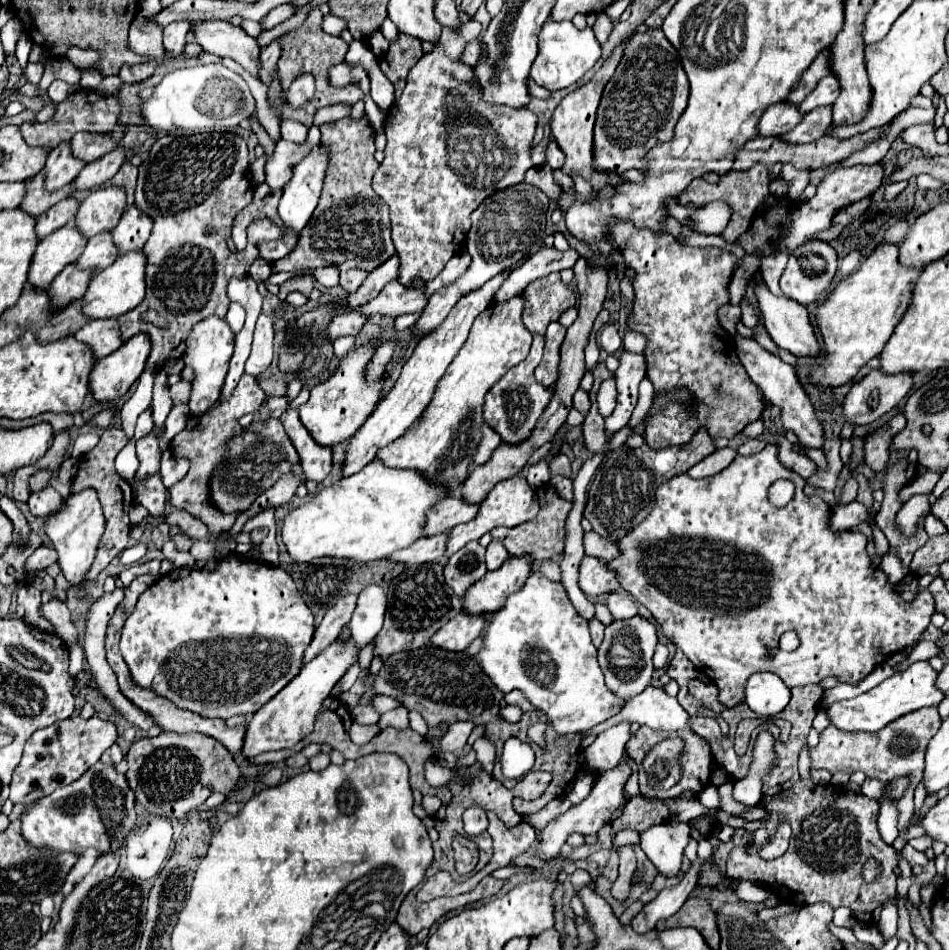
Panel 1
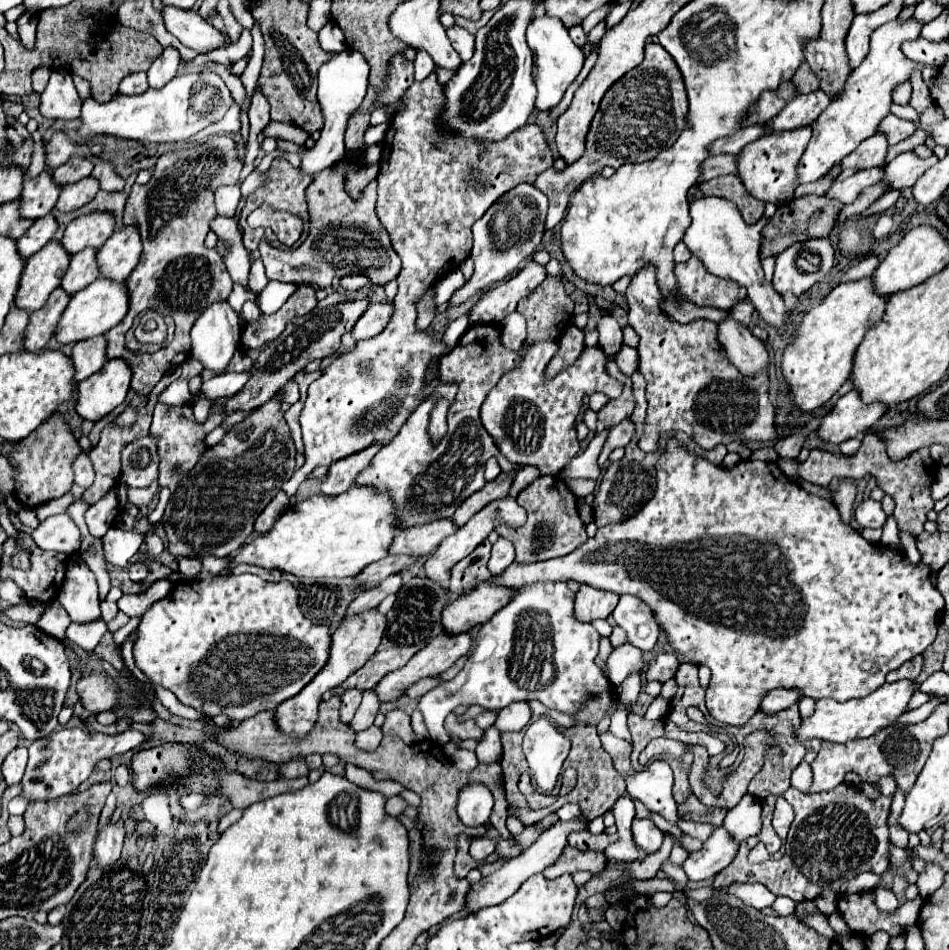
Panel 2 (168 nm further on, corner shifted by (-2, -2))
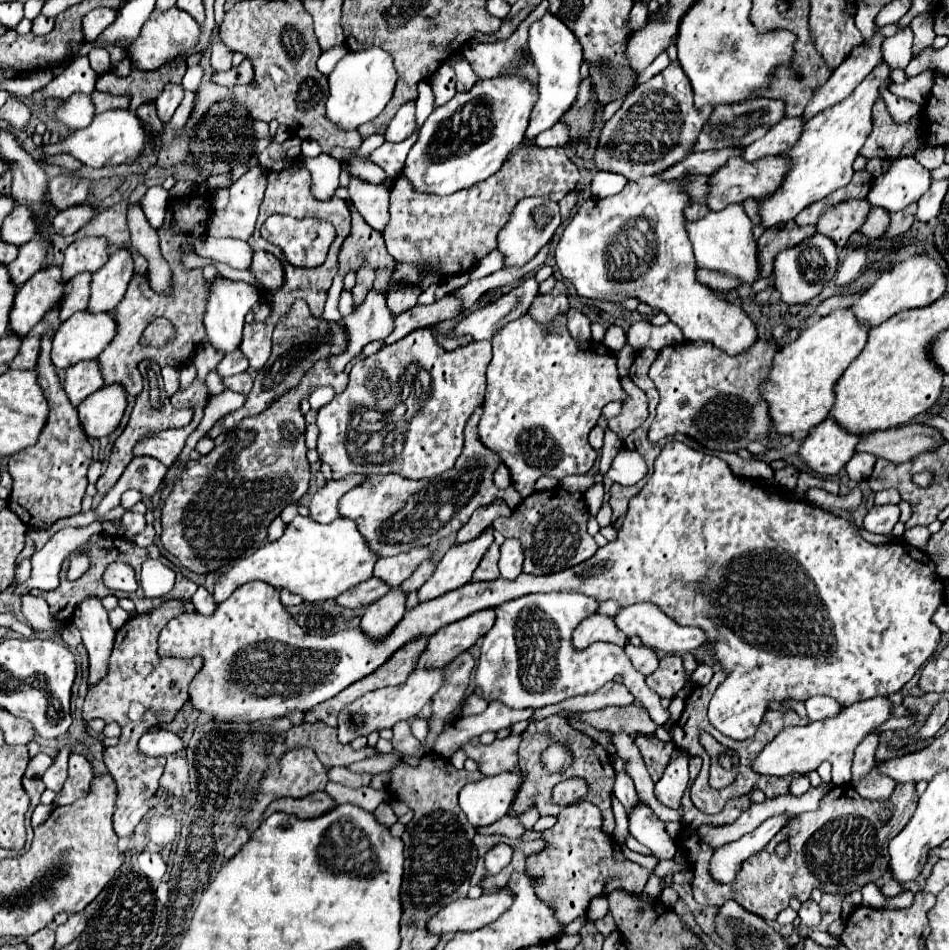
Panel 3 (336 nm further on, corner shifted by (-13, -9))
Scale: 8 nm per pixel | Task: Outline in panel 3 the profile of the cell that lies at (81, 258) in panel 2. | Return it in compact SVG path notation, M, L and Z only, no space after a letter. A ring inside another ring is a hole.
M81 273L75 279L71 279L69 283L65 283L65 293L63 293L63 299L59 303L59 321L61 323L65 319L69 319L73 313L83 311L87 307L89 283L91 283L89 273Z

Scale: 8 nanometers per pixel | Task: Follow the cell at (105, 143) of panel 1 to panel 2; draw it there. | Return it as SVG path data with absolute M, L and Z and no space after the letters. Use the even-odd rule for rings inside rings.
M72 158L72 160L68 160L68 164L62 164L62 166L54 168L52 176L54 176L54 180L58 184L64 186L64 184L72 184L72 182L78 182L78 180L90 176L92 168L94 168L94 164L90 160L86 160L86 158Z

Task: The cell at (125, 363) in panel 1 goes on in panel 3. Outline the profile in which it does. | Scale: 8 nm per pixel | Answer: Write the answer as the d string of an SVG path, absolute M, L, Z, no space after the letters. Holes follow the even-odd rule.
M119 385L101 387L79 407L79 421L87 437L105 437L113 433L127 407L127 393Z

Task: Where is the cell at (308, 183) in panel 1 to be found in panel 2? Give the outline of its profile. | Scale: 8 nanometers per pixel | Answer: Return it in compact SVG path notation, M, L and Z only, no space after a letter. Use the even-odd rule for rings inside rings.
M342 50L332 60L322 64L318 72L318 102L324 112L324 128L320 138L314 142L314 146L306 146L306 144L298 146L298 154L302 160L300 172L304 172L306 176L316 178L322 170L330 168L346 154L346 146L344 146L346 122L348 122L348 116L362 104L366 96L368 74L370 74L368 62L360 52L352 52L352 50Z

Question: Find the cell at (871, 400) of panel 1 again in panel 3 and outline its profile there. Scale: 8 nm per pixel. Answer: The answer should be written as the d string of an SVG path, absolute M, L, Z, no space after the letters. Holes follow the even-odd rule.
M831 417L813 427L799 449L799 459L819 475L837 475L855 455L859 435L843 431Z

